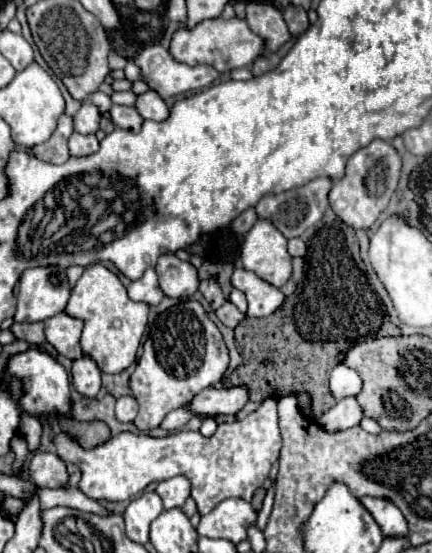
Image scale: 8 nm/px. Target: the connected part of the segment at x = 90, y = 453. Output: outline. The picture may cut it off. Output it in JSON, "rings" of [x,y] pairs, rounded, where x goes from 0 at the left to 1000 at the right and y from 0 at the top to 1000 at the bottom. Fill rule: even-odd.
{"rings":[[[613,722],[600,732],[600,740],[576,747],[567,758],[507,769],[498,787],[488,787],[488,790],[470,790],[465,783],[451,783],[451,779],[419,779],[405,787],[368,790],[368,794],[326,787],[326,783],[275,783],[271,790],[257,790],[238,805],[225,805],[215,812],[192,812],[164,787],[137,783],[137,787],[127,787],[123,801],[132,808],[132,823],[150,837],[174,837],[183,844],[183,852],[188,852],[183,884],[211,902],[289,906],[289,902],[303,902],[308,895],[326,892],[354,870],[382,870],[387,863],[428,859],[442,870],[442,899],[456,906],[461,928],[475,931],[507,906],[530,902],[530,899],[563,899],[567,906],[581,906],[590,884],[609,881],[613,866],[623,863],[627,841],[646,830],[650,787],[646,787],[646,769],[641,769],[641,729],[618,729],[618,722]]]}

